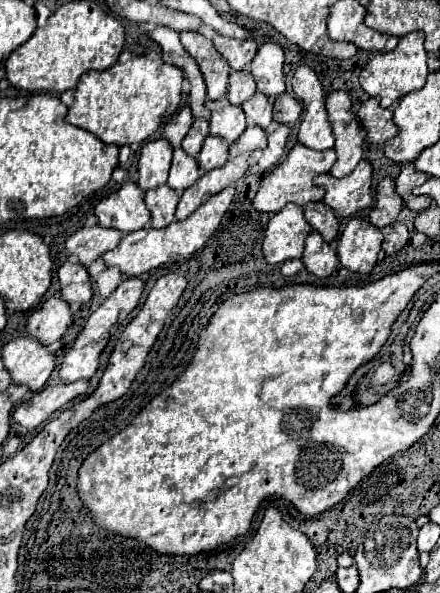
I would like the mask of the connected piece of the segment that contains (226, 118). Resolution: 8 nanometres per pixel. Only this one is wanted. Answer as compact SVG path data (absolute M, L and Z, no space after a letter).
M221 97L217 101L207 99L205 105L211 111L211 119L209 119L211 135L225 137L229 143L233 143L245 131L247 125L245 125L243 109L231 105L227 97Z

